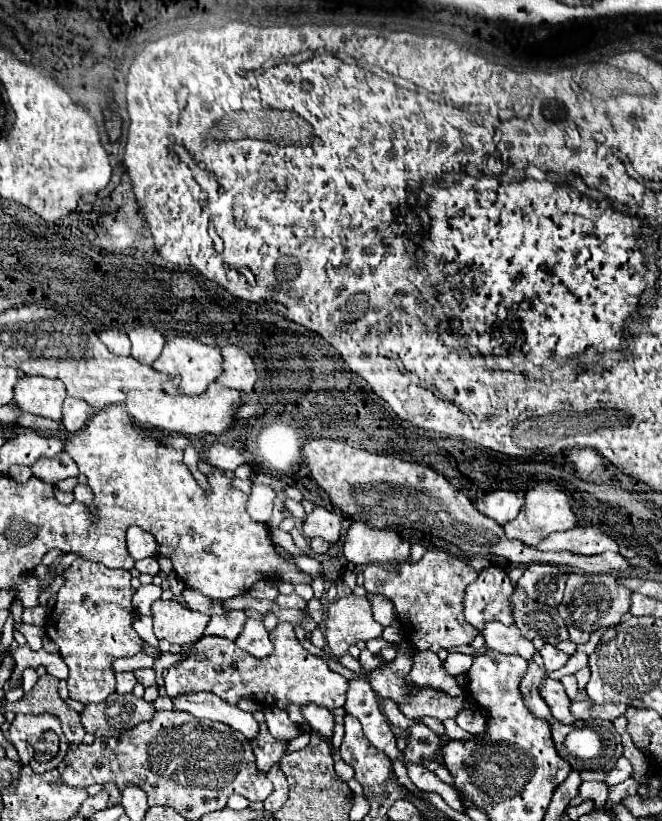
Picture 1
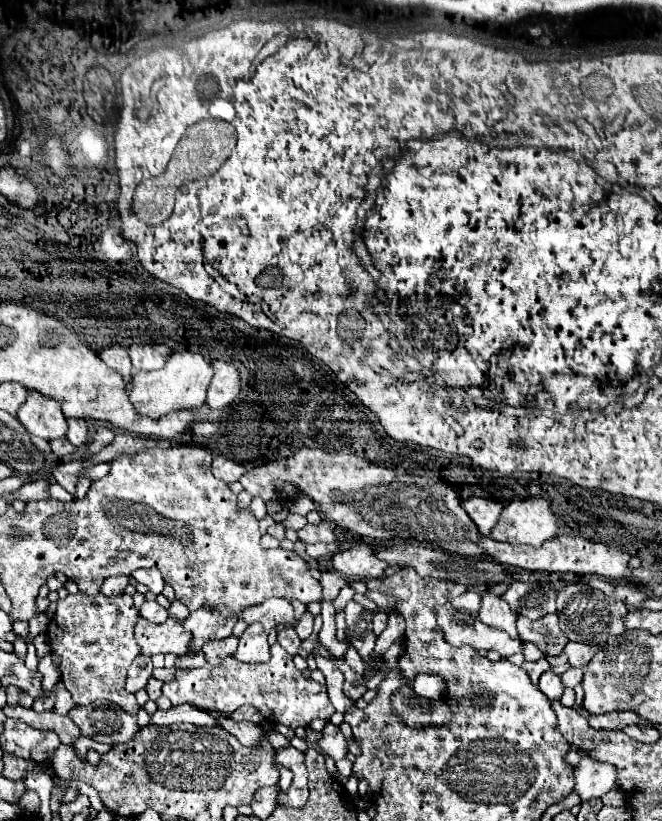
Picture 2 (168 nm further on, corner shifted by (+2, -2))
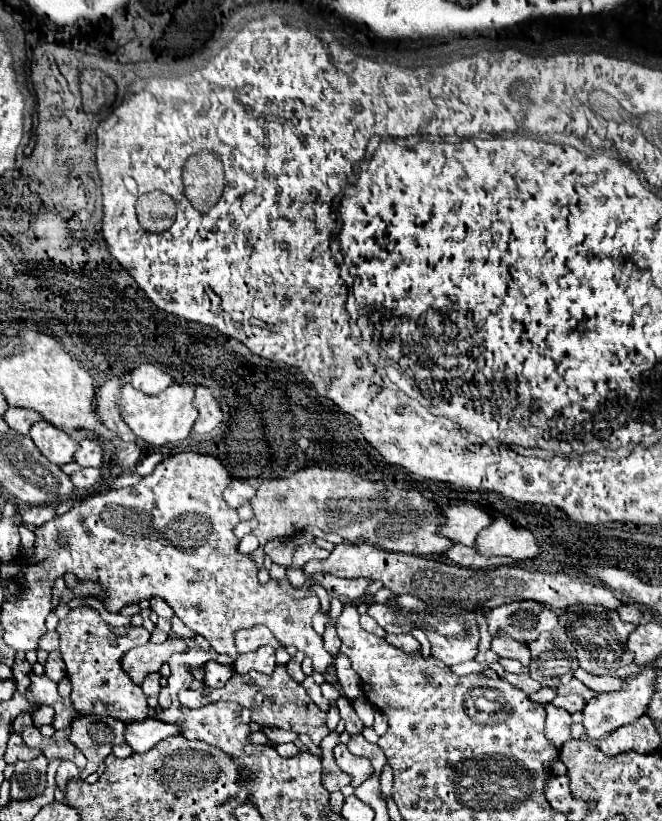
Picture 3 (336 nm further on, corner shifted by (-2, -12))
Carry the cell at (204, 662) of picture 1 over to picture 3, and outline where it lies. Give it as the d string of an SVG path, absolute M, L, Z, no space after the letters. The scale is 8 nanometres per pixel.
M278 666L274 670L272 676L266 674L258 674L258 672L248 672L244 676L234 674L224 688L220 690L182 690L178 692L180 704L186 708L198 708L198 706L206 706L208 702L220 702L220 700L232 700L244 708L248 708L252 712L252 718L256 724L260 726L268 726L268 728L282 728L282 730L290 730L296 734L308 734L312 738L312 742L316 746L320 746L322 738L330 734L328 726L326 726L326 714L310 700L310 696L306 694L306 690L288 676L284 666Z

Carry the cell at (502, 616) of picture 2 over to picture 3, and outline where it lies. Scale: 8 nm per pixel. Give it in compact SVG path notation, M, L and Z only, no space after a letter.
M494 638L492 640L492 650L500 658L518 660L522 666L530 664L530 650L528 650L528 646L522 646L520 642L514 642L512 638Z

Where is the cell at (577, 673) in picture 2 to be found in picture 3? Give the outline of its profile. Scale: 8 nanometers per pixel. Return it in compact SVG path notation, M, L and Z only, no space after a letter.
M570 694L570 696L556 696L552 700L552 706L556 708L562 708L566 710L568 714L574 714L574 712L580 712L584 708L584 700L578 696L578 694Z

